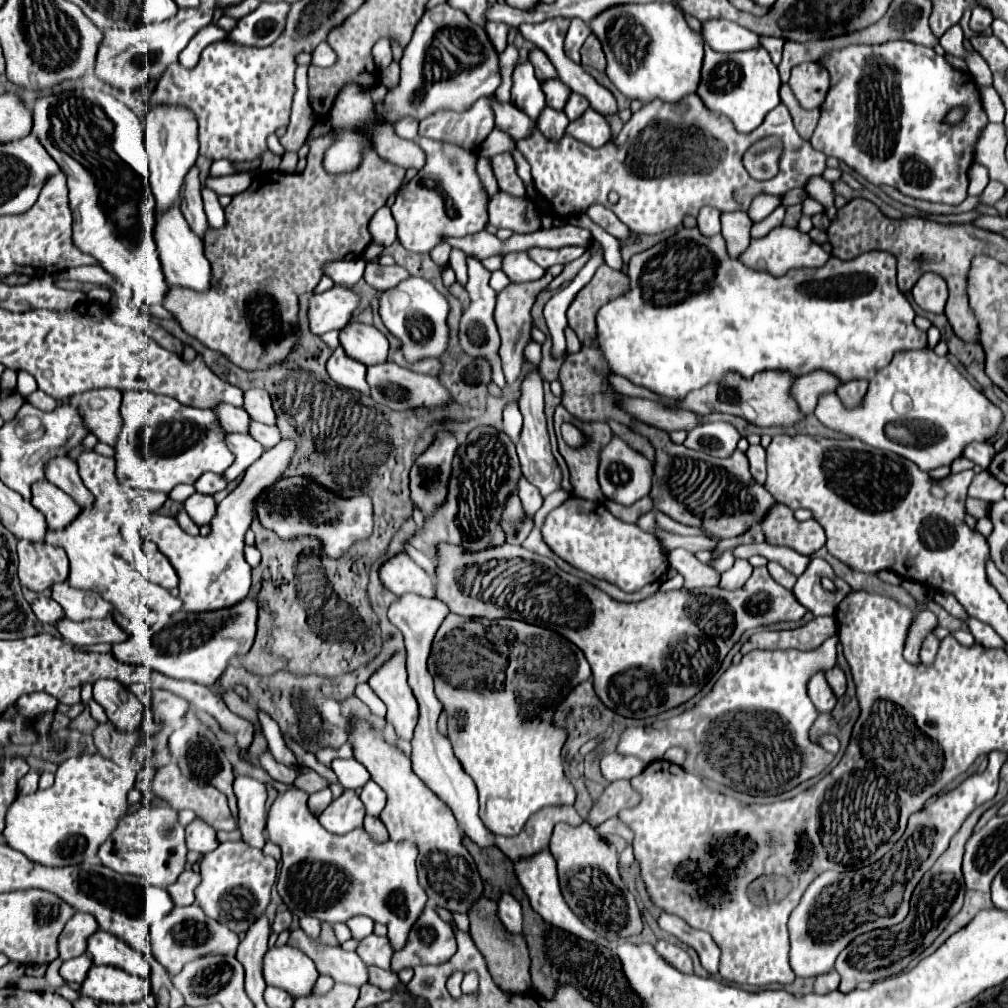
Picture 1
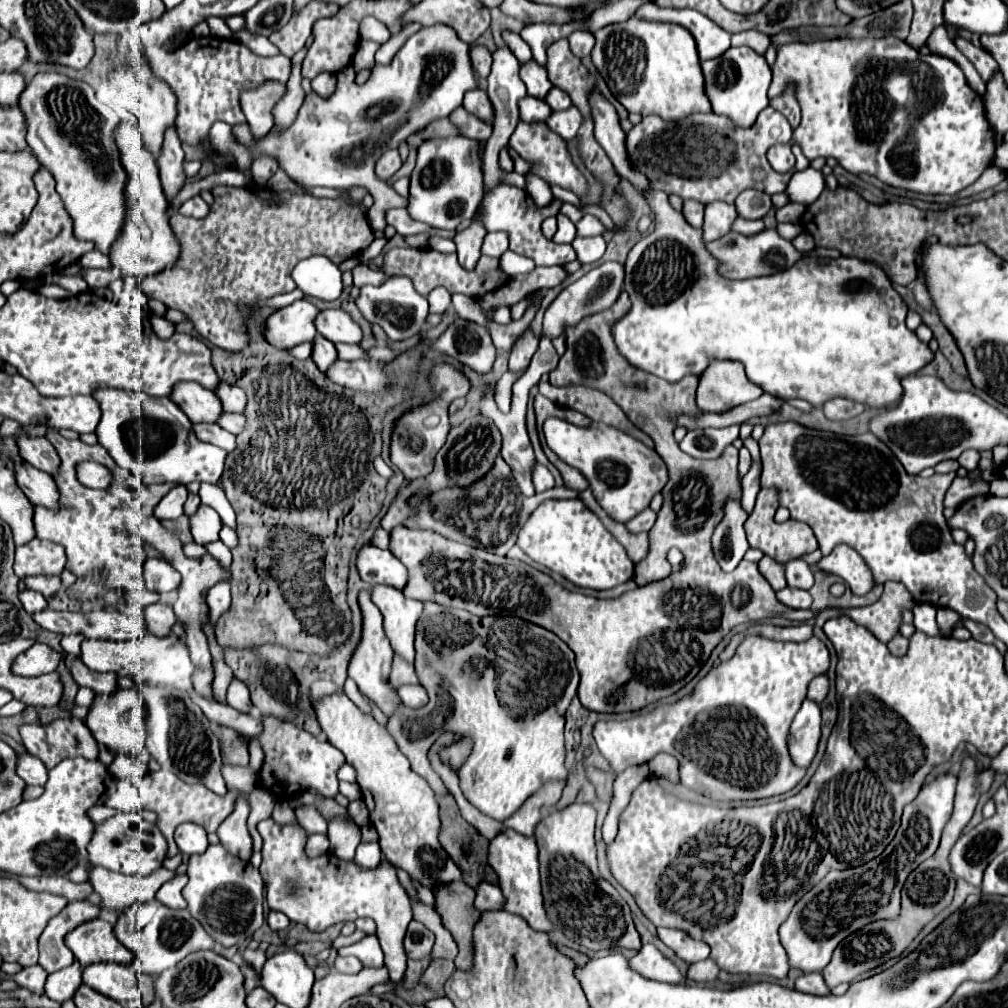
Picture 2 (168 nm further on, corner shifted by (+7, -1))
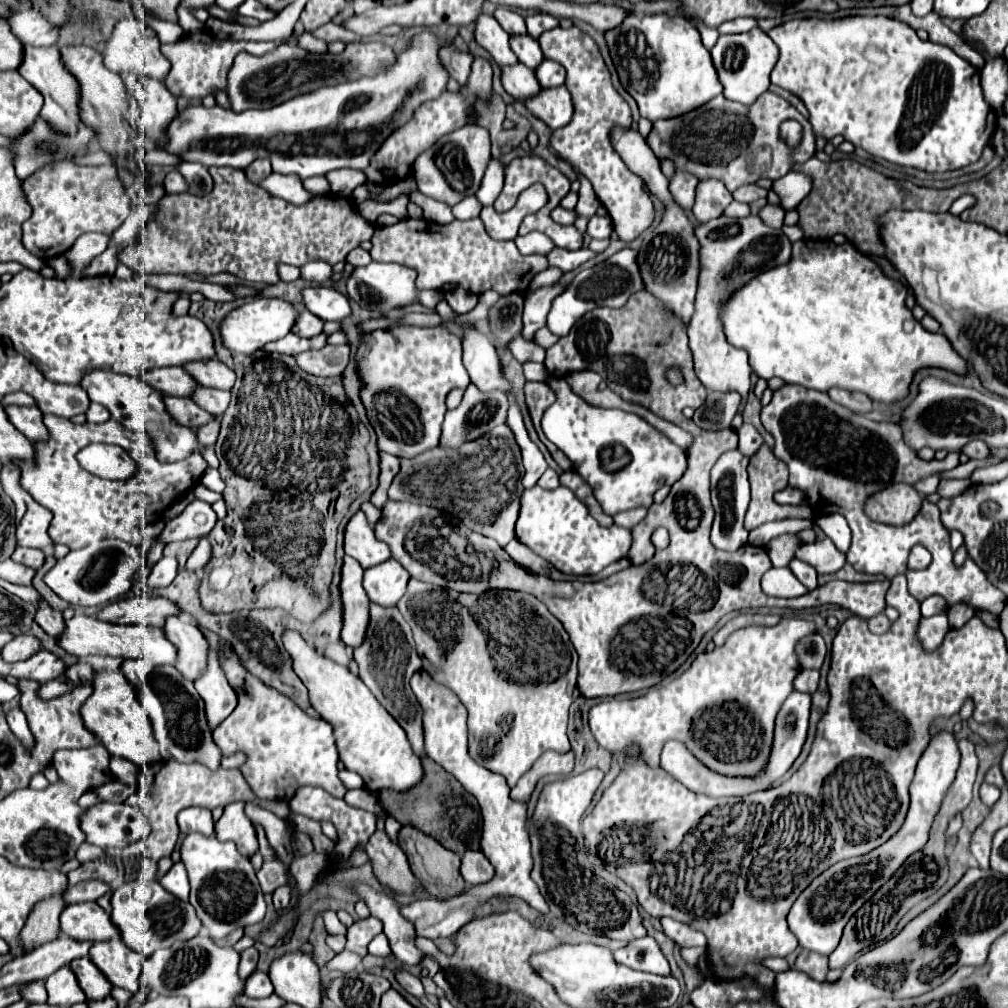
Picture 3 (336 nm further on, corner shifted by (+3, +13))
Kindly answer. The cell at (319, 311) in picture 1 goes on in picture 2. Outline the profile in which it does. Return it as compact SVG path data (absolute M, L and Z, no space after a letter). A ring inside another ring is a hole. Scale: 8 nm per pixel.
M305 299L275 311L263 323L265 341L279 349L291 349L299 343L311 341L317 335L313 325L315 313L319 313L319 309Z

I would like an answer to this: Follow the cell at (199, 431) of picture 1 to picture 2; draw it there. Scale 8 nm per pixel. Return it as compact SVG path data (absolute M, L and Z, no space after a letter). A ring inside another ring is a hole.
M116 388L99 389L93 397L101 407L101 423L95 429L95 435L119 467L131 469L133 475L139 475L147 485L171 481L183 485L193 481L219 481L227 451L195 439L191 421L169 397L155 399L151 395Z

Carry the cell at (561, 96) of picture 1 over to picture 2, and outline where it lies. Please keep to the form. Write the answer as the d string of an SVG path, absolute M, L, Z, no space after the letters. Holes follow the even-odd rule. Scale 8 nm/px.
M527 61L521 65L519 69L519 75L527 87L527 93L531 97L537 97L537 99L545 99L547 91L553 87L551 81L547 79L547 71L545 67L541 67L539 63L535 61Z

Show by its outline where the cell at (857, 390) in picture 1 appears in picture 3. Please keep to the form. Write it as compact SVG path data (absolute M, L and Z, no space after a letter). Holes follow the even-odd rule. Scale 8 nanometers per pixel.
M833 387L833 389L829 389L829 397L835 403L839 403L839 405L851 409L851 411L857 411L857 413L871 411L871 399L865 393L851 393L851 391Z

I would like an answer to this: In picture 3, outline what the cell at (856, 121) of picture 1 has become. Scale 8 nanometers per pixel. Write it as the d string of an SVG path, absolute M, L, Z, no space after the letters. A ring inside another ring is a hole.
M861 15L843 17L843 19L819 19L819 17L793 19L793 21L787 21L775 29L771 29L769 37L775 41L775 45L781 51L779 61L771 73L771 83L795 93L805 103L805 107L809 107L809 123L813 125L815 137L825 137L829 141L835 135L843 135L845 141L851 141L855 147L861 147L875 157L881 157L885 161L901 165L901 167L915 167L915 169L921 169L927 173L945 173L945 171L955 171L955 169L967 167L967 165L979 161L983 149L991 145L991 137L997 129L997 117L995 117L995 111L991 109L991 105L983 97L981 83L979 83L979 69L975 69L969 61L961 59L953 49L949 49L945 45L937 45L933 41L921 41L909 25L905 25L897 19L861 17Z

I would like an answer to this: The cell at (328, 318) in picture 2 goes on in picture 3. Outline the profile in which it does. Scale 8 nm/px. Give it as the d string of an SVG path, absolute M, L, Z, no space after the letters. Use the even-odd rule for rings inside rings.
M309 287L303 291L303 303L307 309L323 321L343 321L351 315L351 305L345 295L333 287Z

